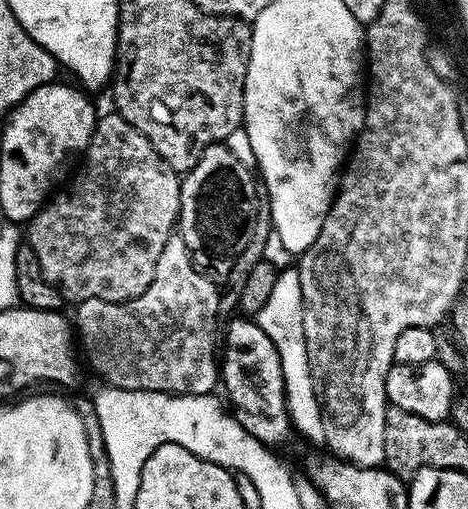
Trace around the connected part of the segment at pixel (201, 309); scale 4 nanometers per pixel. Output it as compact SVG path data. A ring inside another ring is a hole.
M174 234L166 242L162 254L158 258L158 266L154 270L154 282L138 298L133 300L123 300L122 302L106 302L98 298L83 300L75 305L76 320L74 316L74 332L78 337L79 347L82 349L82 356L88 359L88 364L104 379L105 385L113 388L125 388L126 390L146 390L147 392L169 392L171 396L207 396L213 391L212 388L218 384L218 328L216 332L216 322L218 322L217 312L219 310L219 298L221 289L217 281L205 276L202 272L197 272L192 266L192 255L186 250L186 242L179 234Z

